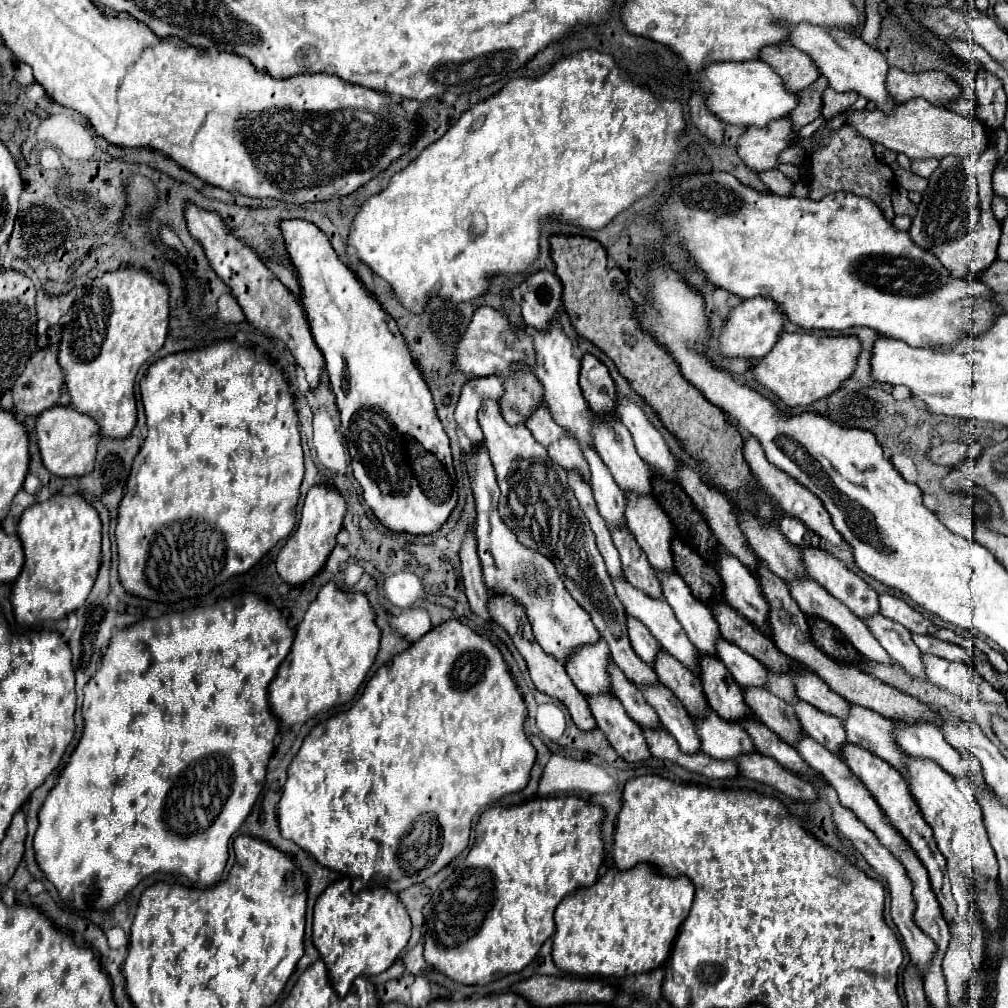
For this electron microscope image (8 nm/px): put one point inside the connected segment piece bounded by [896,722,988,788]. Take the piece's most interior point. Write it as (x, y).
(922, 741)

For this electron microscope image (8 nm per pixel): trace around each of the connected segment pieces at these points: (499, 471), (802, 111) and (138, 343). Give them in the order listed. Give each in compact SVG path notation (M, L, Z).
M486 400L478 412L478 422L486 436L484 444L488 448L498 486L502 490L498 508L500 516L504 516L504 522L516 530L522 544L528 544L530 548L540 548L540 552L552 556L560 576L566 576L566 588L572 592L582 608L588 608L592 622L600 630L602 638L608 642L614 664L636 686L660 684L654 668L642 662L630 644L624 604L616 596L610 574L606 572L604 558L596 548L594 532L590 530L588 520L580 510L572 488L568 486L566 470L548 460L546 448L538 440L534 440L532 432L526 426L510 426L502 418L498 402Z
M820 76L814 84L810 84L810 88L804 88L802 92L796 92L800 106L796 106L794 112L788 114L788 118L792 122L794 134L802 126L810 124L812 120L816 120L820 116L820 110L822 110L822 92L824 92L826 86L828 86L828 80L824 80L824 76Z
M120 268L116 272L108 272L108 274L100 276L100 278L96 278L90 286L86 286L82 296L74 302L72 310L68 312L68 320L62 326L58 364L60 364L62 372L64 372L64 384L66 384L66 390L70 394L70 406L80 410L80 412L84 412L84 414L88 414L90 418L94 418L98 422L98 426L100 426L100 436L104 436L104 438L126 438L126 436L130 436L130 432L132 432L132 428L136 424L136 400L134 400L136 374L138 374L140 366L164 346L166 332L168 332L168 288L162 282L158 282L152 274L144 272L144 270L134 272L132 268Z

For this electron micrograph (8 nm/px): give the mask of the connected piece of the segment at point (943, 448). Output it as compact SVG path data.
M940 442L940 444L934 444L928 448L928 458L934 464L942 464L942 466L952 468L952 466L956 466L956 462L960 464L962 460L966 460L968 456L978 454L978 452L982 452L980 446L972 448L962 442Z

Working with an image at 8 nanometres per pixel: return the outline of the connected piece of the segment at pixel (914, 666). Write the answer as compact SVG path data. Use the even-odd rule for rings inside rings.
M876 614L868 620L868 628L872 628L872 634L876 640L890 652L890 656L914 678L928 682L926 668L922 662L922 650L914 644L912 634L898 622L884 618L882 614Z

